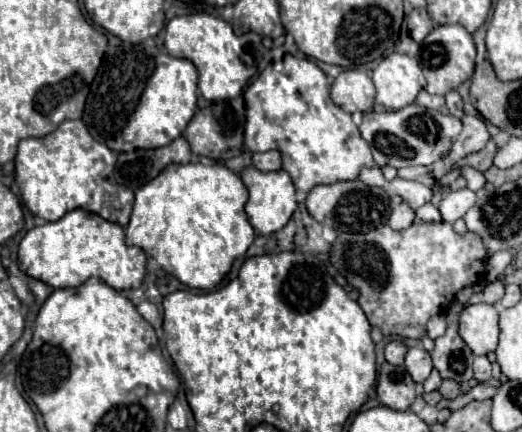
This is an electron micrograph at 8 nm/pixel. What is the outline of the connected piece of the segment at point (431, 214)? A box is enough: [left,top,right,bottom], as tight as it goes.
[415,202,443,222]

